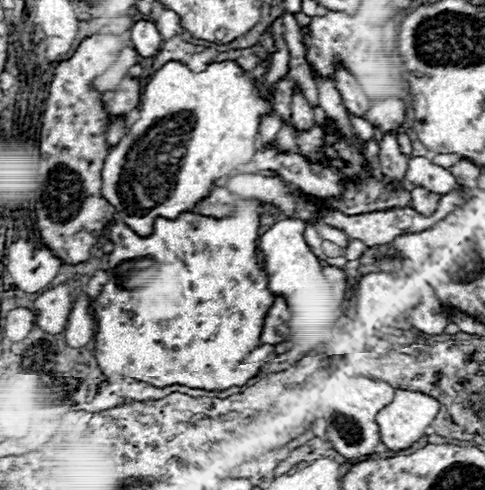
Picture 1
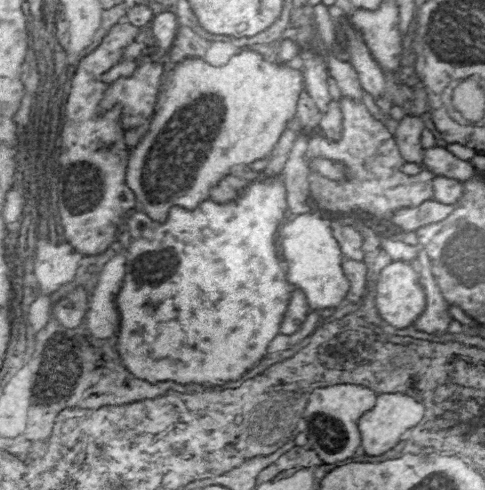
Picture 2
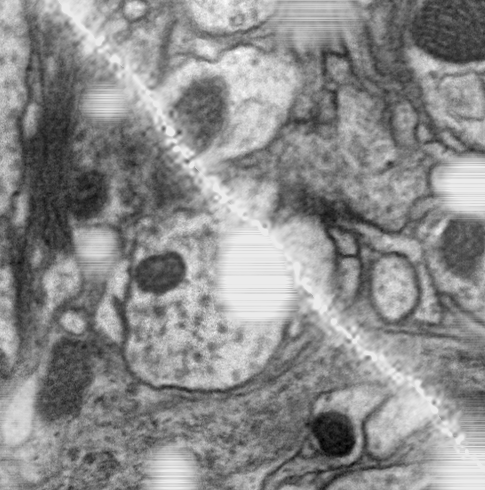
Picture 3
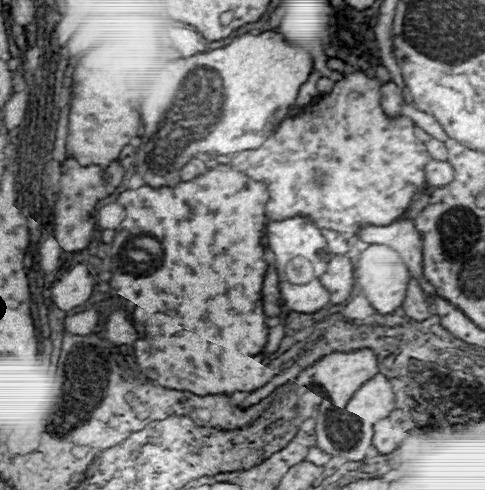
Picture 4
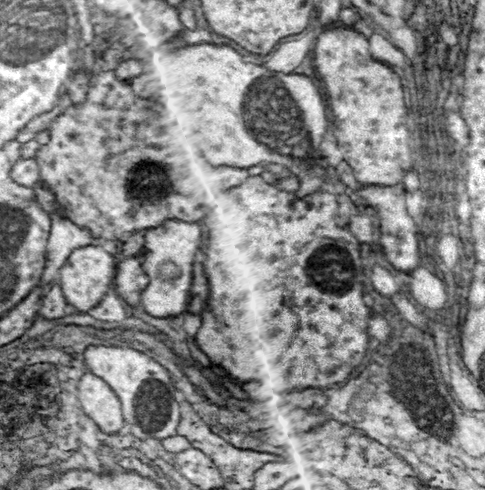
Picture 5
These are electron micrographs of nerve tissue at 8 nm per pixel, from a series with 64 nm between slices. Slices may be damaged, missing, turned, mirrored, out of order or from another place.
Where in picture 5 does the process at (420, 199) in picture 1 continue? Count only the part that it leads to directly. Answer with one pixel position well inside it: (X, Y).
(24, 171)

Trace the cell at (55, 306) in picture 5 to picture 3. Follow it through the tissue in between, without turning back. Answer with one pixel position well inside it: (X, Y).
(430, 311)

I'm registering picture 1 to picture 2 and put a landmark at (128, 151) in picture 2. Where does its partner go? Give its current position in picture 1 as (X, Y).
(108, 158)

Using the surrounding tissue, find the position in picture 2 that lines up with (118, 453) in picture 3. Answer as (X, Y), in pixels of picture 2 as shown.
(113, 447)

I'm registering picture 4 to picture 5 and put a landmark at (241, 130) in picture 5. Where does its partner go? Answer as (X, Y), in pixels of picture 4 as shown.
(232, 115)

